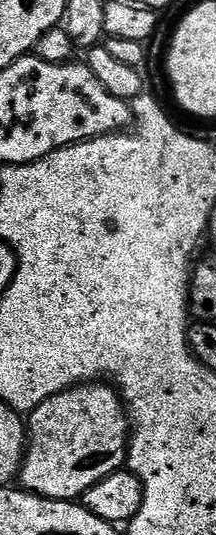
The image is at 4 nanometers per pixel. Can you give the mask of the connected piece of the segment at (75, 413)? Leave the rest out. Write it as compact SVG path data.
M99 381L71 386L58 392L42 404L38 404L26 418L26 445L24 458L18 473L18 482L29 494L40 498L53 498L56 502L71 502L79 499L98 480L106 480L114 471L125 465L128 456L130 423L125 403L111 385Z

